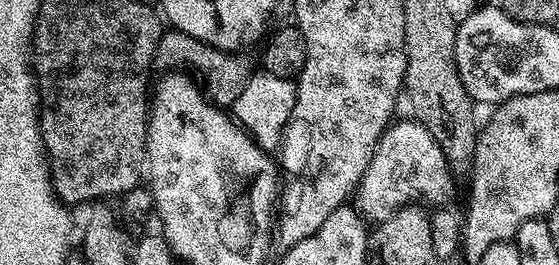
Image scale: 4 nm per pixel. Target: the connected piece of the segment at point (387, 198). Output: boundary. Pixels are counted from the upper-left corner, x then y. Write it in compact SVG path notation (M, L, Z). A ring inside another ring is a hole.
M415 119L407 120L397 120L388 126L388 130L384 132L376 145L374 155L364 172L364 178L360 180L358 209L369 222L372 220L372 223L379 223L399 212L400 209L415 206L417 203L424 207L429 207L428 205L444 207L451 202L448 200L456 193L456 177L452 174L453 162L449 161L448 156L442 151L442 147L438 147L438 143L434 143L434 135L430 135L430 131L426 131L424 125Z

